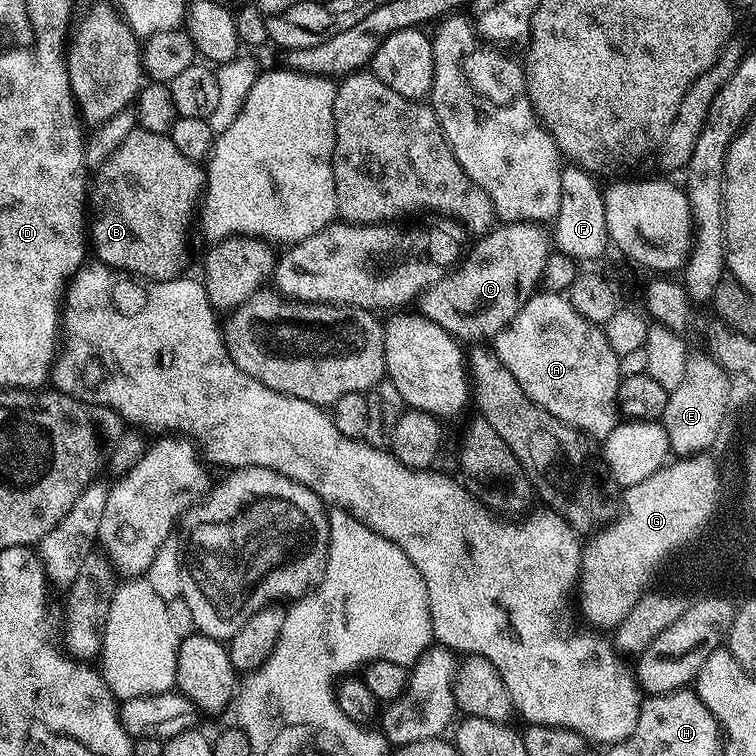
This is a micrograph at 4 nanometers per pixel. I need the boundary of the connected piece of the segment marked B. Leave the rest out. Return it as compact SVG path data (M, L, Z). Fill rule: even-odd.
M139 126L134 127L132 132L126 134L121 145L118 146L108 157L97 167L96 181L90 184L90 248L96 251L95 259L99 263L107 264L108 267L116 269L117 272L127 272L133 277L145 282L159 282L161 280L175 280L181 275L184 268L184 243L188 240L188 223L193 222L192 211L197 211L202 200L202 193L205 191L205 169L197 161L186 158L186 154L178 151L174 146L171 135L163 132L151 132Z

